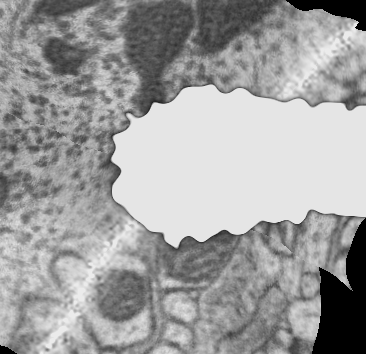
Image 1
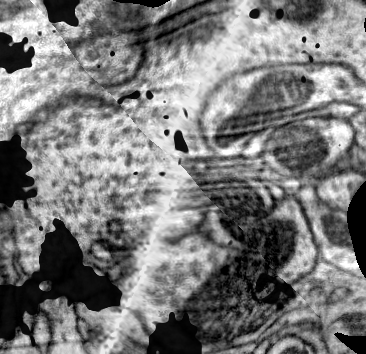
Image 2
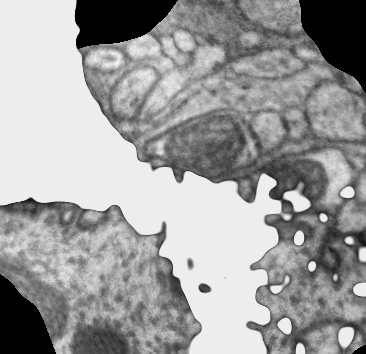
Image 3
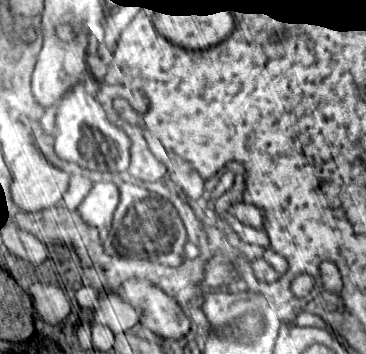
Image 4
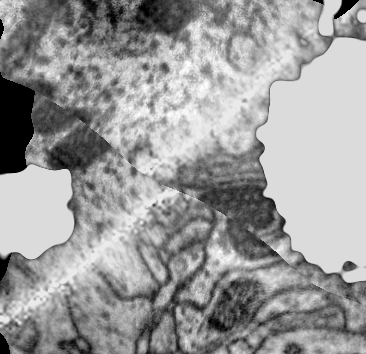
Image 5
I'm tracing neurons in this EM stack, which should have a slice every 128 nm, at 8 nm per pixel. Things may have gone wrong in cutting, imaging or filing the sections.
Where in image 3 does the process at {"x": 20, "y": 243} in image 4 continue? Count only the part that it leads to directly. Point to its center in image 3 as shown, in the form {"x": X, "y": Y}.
{"x": 274, "y": 62}

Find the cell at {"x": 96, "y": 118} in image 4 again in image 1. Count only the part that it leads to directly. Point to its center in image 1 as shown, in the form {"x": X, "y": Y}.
{"x": 116, "y": 305}

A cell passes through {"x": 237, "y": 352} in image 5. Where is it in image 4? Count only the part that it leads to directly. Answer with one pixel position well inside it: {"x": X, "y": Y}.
{"x": 130, "y": 347}

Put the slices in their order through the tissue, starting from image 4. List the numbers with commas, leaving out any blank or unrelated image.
4, 3, 1, 5, 2

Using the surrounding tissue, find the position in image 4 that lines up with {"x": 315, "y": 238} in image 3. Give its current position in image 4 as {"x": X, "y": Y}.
{"x": 116, "y": 97}

